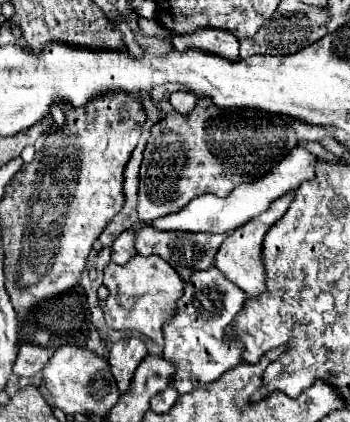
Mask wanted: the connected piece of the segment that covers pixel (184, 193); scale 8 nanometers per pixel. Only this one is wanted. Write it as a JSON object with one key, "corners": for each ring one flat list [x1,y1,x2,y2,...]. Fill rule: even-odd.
{"corners":[[198,100,196,108,188,116,170,112,166,114,166,118,152,126,144,148,138,176,138,216,142,222,148,224,160,216,182,210,192,198,200,194,210,192,216,196,228,196,238,184,250,184,266,176,278,162,278,156,286,156,296,144,296,130,282,116,274,116,268,112,220,110,212,108,212,104,206,104,206,100]]}

